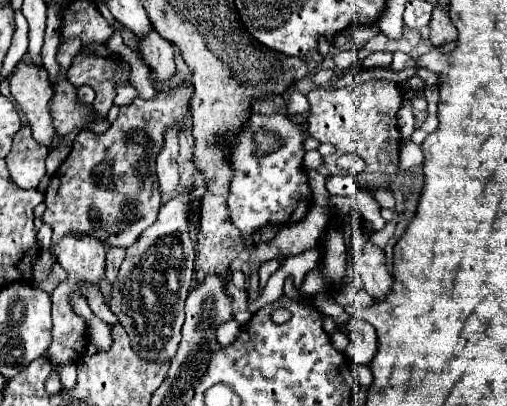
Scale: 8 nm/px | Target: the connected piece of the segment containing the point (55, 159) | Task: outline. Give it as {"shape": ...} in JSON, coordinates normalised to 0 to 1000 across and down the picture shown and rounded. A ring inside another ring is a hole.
{"shape":[[[122,335],[122,340],[114,345],[110,369],[99,369],[99,379],[95,379],[95,389],[91,389],[91,414],[95,414],[95,429],[99,429],[99,433],[122,409],[122,399],[134,389],[138,369],[142,369],[142,365],[130,355],[130,345],[126,345],[126,335]]]}

